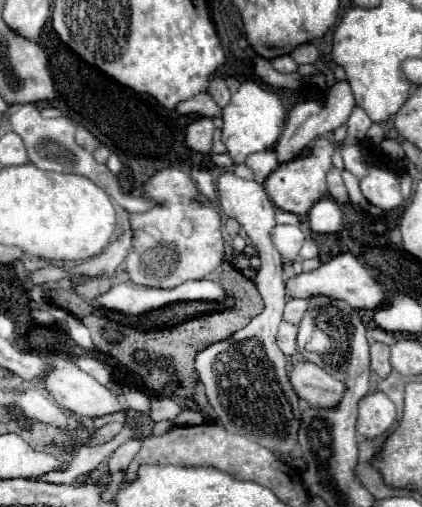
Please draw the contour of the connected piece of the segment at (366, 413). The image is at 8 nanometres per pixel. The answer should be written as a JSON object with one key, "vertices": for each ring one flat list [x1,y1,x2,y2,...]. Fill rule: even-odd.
{"vertices":[[371,393,359,401,357,433,365,439,385,435,395,423,395,405,385,393]]}

